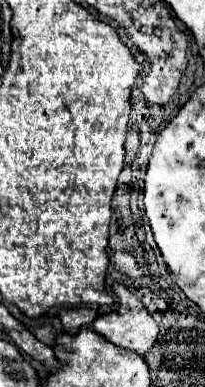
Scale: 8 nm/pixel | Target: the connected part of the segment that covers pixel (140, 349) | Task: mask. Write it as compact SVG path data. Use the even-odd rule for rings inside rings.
M115 284L113 292L119 298L117 312L97 316L93 330L129 352L137 352L141 356L147 354L159 336L157 322L151 318L141 300L125 286Z

